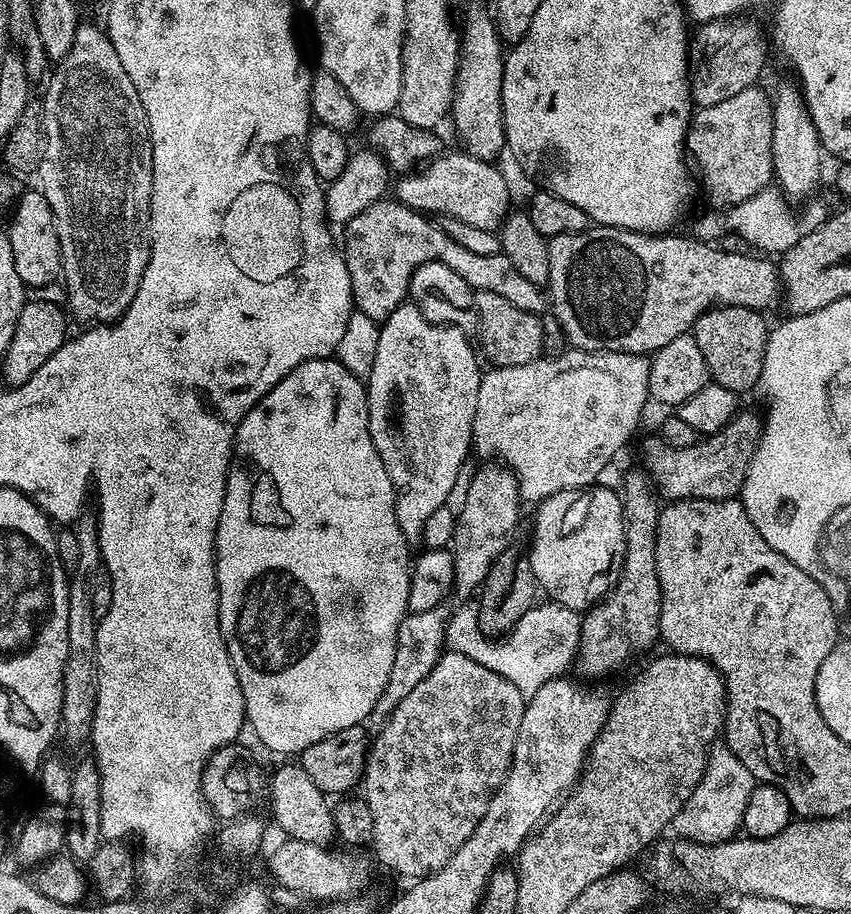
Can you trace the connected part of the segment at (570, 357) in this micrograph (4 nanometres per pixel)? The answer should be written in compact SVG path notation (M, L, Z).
M580 348L567 350L561 356L552 356L531 360L522 366L489 367L481 375L478 386L478 406L474 406L474 426L472 427L472 447L475 455L480 455L481 461L488 462L495 458L509 468L516 476L520 487L520 499L539 505L541 500L550 498L559 492L569 492L579 488L595 485L596 480L604 472L604 467L620 452L620 447L632 436L632 431L640 424L640 415L644 412L644 403L649 403L648 379L650 378L650 360L647 355L638 352L583 352Z

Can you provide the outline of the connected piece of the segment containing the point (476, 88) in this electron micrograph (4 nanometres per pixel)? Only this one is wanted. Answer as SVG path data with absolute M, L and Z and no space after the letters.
M472 4L464 12L464 28L462 24L462 35L460 37L460 65L456 67L456 91L452 93L452 110L450 113L450 124L456 127L456 132L460 135L463 151L469 152L474 158L479 160L490 160L495 161L496 155L501 151L502 153L506 148L506 141L504 138L504 111L502 110L502 102L500 101L500 95L502 94L502 82L504 81L504 58L506 55L505 45L502 43L500 33L496 31L496 21L493 13L488 12L480 4Z

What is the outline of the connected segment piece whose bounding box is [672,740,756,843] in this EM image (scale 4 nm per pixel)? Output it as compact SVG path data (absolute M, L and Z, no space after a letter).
M722 740L716 741L709 748L703 778L673 820L673 831L683 839L700 843L720 843L731 839L743 825L746 804L755 785L753 775L739 762L728 745Z

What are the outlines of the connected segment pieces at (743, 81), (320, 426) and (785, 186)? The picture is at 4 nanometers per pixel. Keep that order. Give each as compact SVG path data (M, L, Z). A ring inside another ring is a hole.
M740 14L731 18L717 18L699 25L691 33L688 42L688 88L692 91L692 102L697 109L708 104L724 102L738 94L738 90L749 87L750 82L764 68L768 56L769 41L766 32L752 20L743 20Z
M335 358L327 360L307 360L298 365L278 386L261 398L256 405L242 418L242 422L236 431L234 451L232 453L232 465L228 468L228 481L226 482L226 494L222 502L222 514L218 518L218 530L216 531L216 588L220 591L220 629L224 635L224 641L230 654L230 662L238 674L238 682L242 686L242 698L244 699L244 715L249 729L256 731L256 736L272 752L281 752L284 758L292 758L301 752L305 752L314 742L322 742L330 734L338 730L346 730L355 724L363 725L368 719L370 710L382 698L382 690L386 690L386 682L390 678L390 666L394 666L394 650L398 638L398 626L404 620L408 612L408 595L410 594L410 578L412 577L412 566L410 563L410 545L407 538L402 534L396 517L396 487L390 482L390 474L386 474L386 466L370 438L368 429L368 394L365 385L346 366L342 366Z
M795 83L784 84L774 96L774 138L772 139L772 171L775 183L789 201L807 201L820 184L820 156L822 145L816 127L808 113L804 93ZM793 84L793 85L792 85ZM789 196L789 198L788 198ZM792 199L792 200L791 200Z

